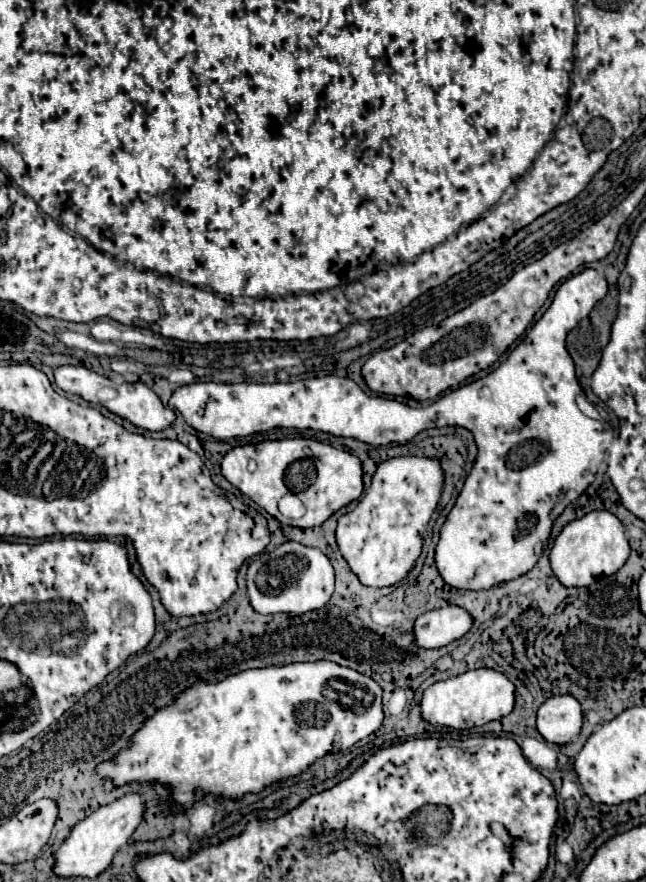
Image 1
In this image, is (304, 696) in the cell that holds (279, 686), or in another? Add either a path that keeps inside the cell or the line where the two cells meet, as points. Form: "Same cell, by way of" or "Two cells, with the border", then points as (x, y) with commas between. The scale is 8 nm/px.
Same cell, by way of (290, 693)

